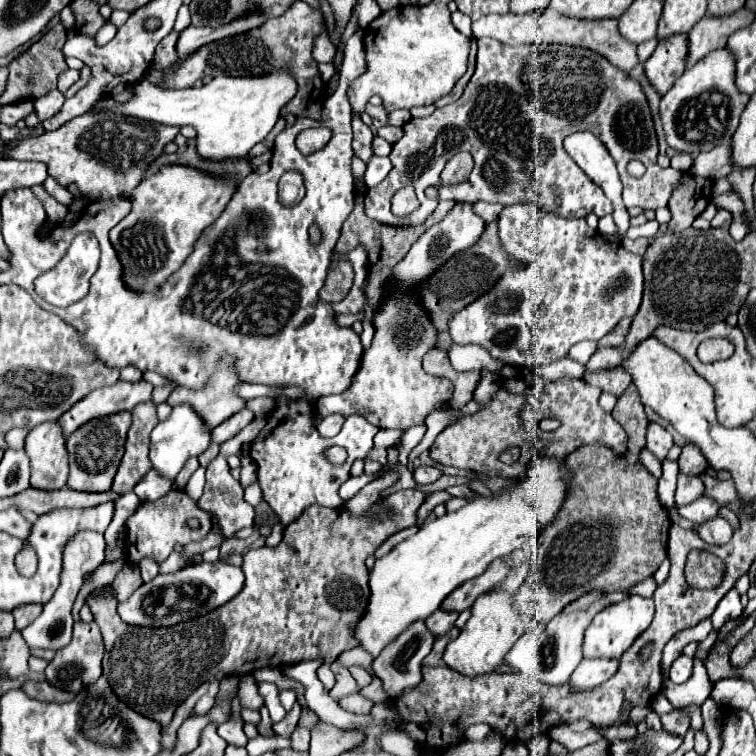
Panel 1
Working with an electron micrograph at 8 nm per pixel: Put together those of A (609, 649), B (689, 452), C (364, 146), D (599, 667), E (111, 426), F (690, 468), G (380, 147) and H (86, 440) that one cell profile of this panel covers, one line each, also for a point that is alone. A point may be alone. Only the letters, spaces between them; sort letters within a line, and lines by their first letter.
A
B F
C
D
E H
G

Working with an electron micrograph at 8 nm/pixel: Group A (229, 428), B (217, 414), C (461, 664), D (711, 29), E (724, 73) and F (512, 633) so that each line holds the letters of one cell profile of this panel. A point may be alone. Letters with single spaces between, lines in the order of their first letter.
A
B
C F
D
E

